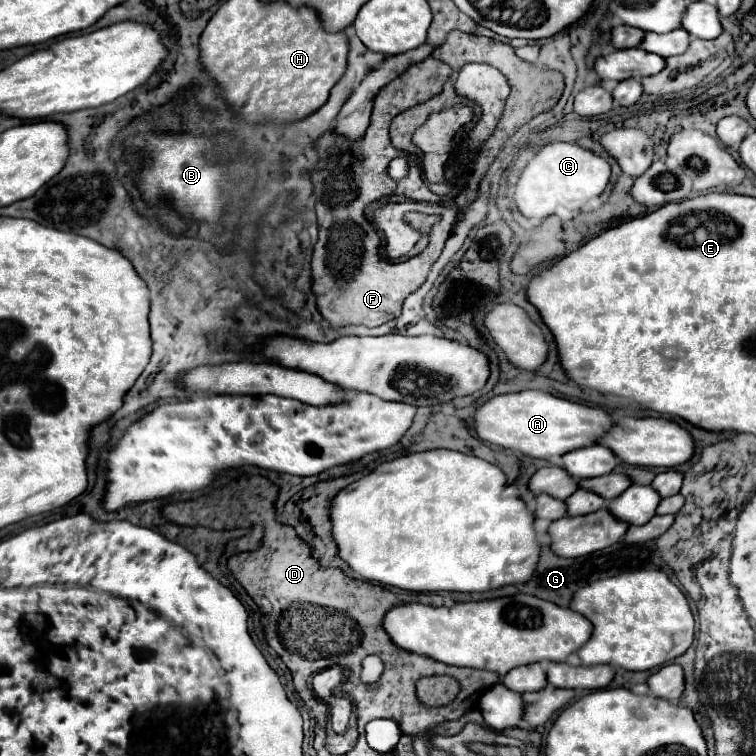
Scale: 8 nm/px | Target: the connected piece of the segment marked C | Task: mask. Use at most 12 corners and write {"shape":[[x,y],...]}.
{"shape":[[547,143],[523,169],[515,205],[545,219],[599,197],[611,167],[575,143]]}

